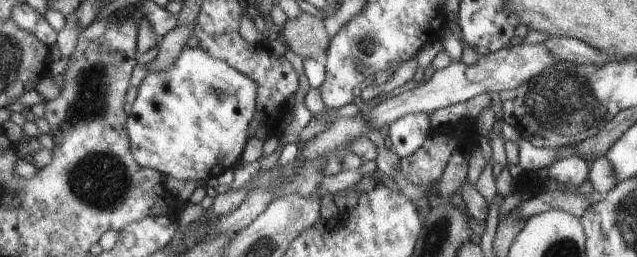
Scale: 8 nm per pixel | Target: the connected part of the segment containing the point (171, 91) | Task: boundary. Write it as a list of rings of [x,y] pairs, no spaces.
[[[185,45],[182,54],[173,62],[173,65],[164,72],[149,72],[138,87],[138,94],[132,103],[132,111],[129,119],[129,131],[131,138],[131,147],[133,148],[134,158],[138,160],[143,167],[155,168],[165,175],[171,175],[183,181],[207,181],[210,178],[216,179],[229,167],[241,159],[243,147],[246,146],[247,137],[250,134],[250,127],[257,114],[258,83],[250,76],[240,72],[238,68],[228,64],[225,60],[218,60],[209,55],[202,49],[189,49]]]

